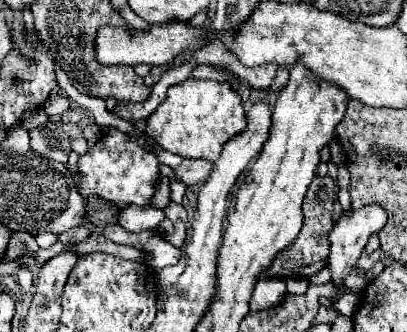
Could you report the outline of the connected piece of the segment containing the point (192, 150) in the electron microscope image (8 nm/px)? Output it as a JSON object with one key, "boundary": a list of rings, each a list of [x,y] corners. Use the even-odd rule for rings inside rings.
{"boundary":[[[186,79],[182,83],[170,85],[166,99],[148,117],[146,133],[166,151],[180,157],[208,159],[216,161],[220,157],[222,145],[238,135],[246,127],[244,105],[236,97],[234,89],[210,79]]]}

